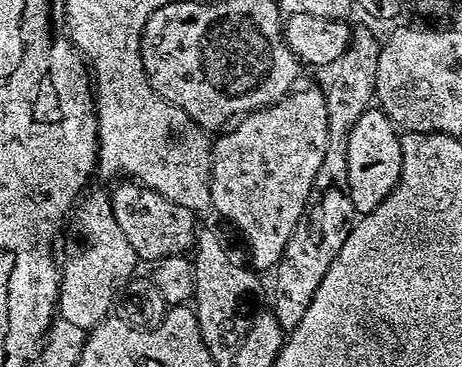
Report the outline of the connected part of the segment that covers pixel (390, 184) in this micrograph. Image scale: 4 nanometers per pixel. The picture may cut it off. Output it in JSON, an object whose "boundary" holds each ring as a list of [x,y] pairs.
{"boundary":[[[369,106],[354,123],[346,146],[346,170],[349,171],[349,196],[357,213],[374,210],[394,190],[400,177],[402,150],[400,136],[388,115]]]}

